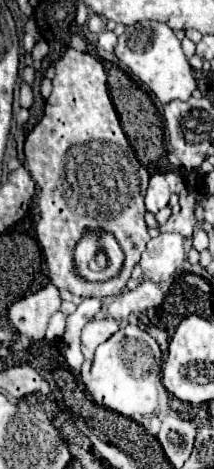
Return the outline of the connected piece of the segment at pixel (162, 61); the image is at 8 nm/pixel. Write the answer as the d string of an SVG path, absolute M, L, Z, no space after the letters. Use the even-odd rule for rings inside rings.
M140 21L140 23L128 25L126 31L118 37L114 55L134 77L138 77L154 91L160 103L170 103L174 99L188 101L192 91L196 89L192 67L188 65L188 59L182 51L180 41L176 39L174 31L166 23Z

